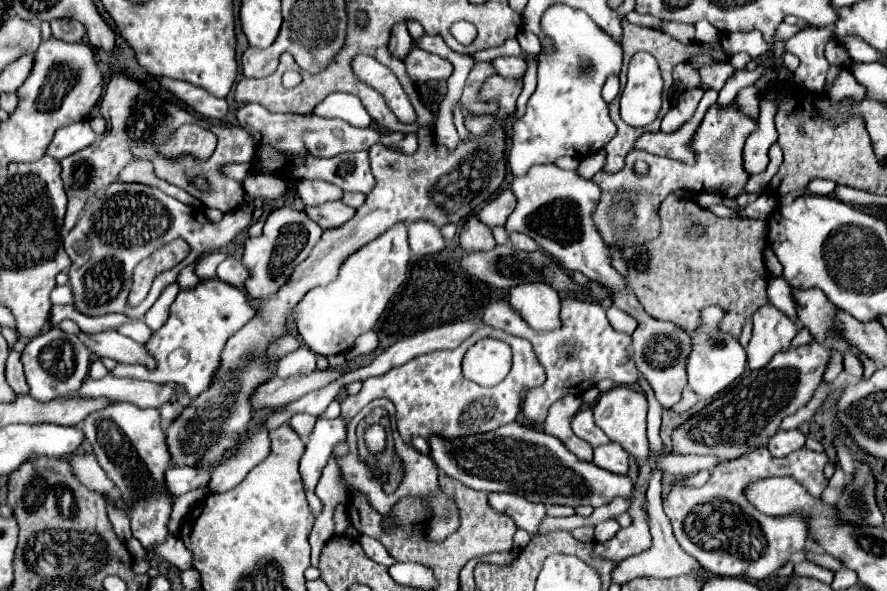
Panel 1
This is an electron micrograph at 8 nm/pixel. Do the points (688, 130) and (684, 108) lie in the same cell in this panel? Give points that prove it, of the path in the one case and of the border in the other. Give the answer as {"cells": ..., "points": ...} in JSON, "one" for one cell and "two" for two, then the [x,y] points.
{"cells":"two","points":[[661,131],[665,133],[677,132],[688,120],[691,120],[691,117],[694,115],[696,108],[698,107],[698,104],[705,93]]}

